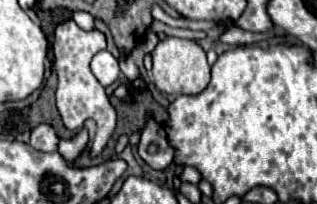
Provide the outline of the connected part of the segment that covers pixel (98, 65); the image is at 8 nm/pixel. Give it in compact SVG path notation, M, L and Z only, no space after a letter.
M99 51L93 61L91 61L91 71L93 75L97 77L97 81L103 85L103 87L109 87L113 85L119 77L121 77L121 69L119 69L119 63L117 63L117 57L111 55L109 51Z

